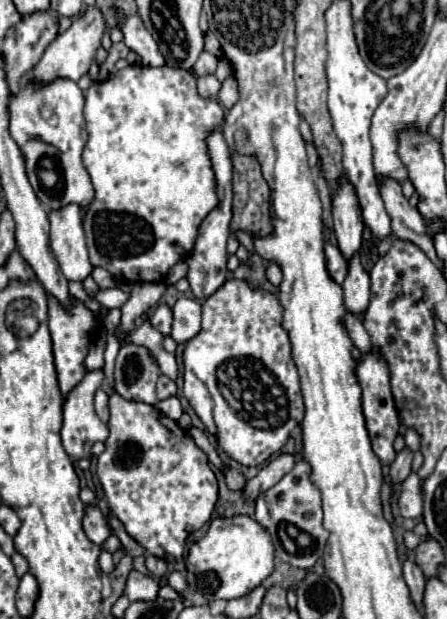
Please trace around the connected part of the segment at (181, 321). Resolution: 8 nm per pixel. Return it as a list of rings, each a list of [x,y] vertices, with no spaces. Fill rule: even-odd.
[[[180,297],[172,309],[174,323],[170,335],[178,345],[184,345],[202,331],[202,303],[198,299]]]

